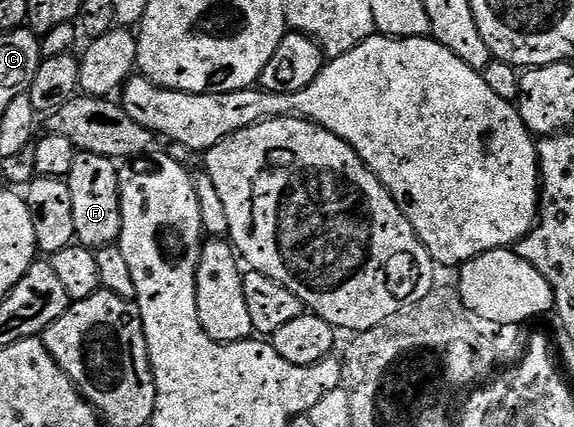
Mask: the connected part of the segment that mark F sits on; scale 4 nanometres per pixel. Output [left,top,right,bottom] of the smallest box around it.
[67,153,121,249]

